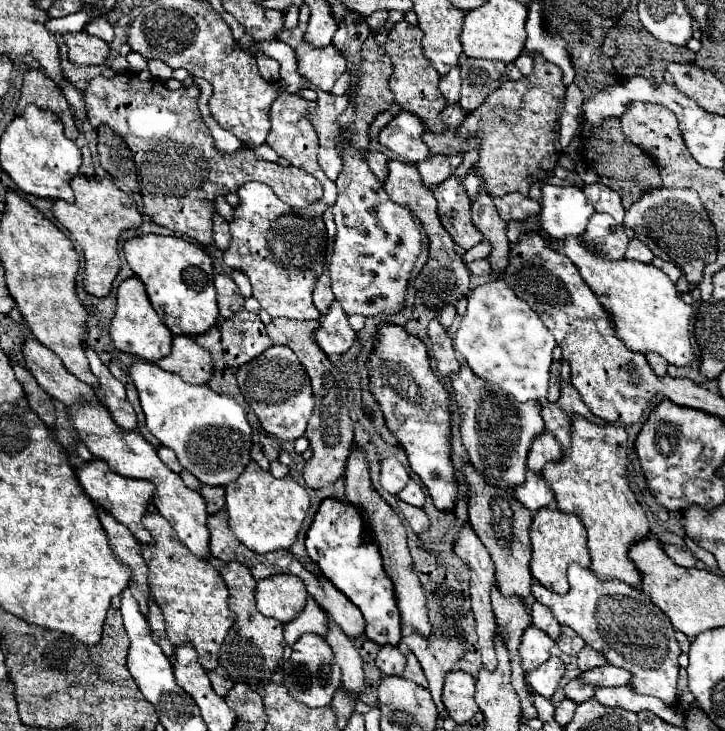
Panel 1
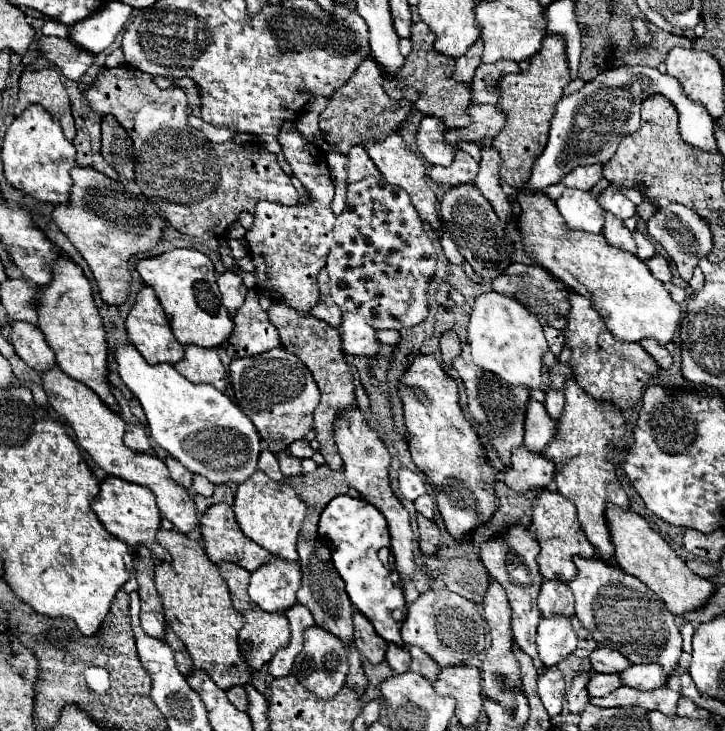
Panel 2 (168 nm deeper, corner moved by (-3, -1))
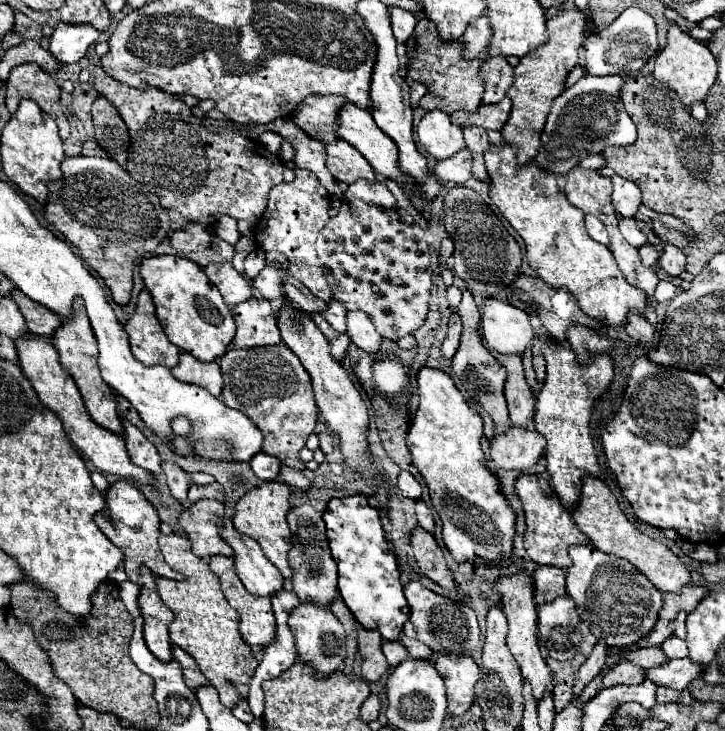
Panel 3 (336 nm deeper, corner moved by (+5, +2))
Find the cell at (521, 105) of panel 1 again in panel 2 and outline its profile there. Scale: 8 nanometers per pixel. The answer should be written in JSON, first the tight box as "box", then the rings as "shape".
{"box":[492,35,570,189],"shape":[[[546,35],[542,51],[530,59],[530,69],[526,73],[506,75],[502,79],[500,83],[502,101],[498,103],[498,109],[506,113],[506,125],[492,141],[492,145],[502,155],[500,181],[508,183],[514,189],[518,189],[520,185],[526,185],[536,157],[546,147],[550,119],[554,115],[554,105],[562,97],[564,87],[568,83],[570,83],[570,69],[566,59],[566,45],[564,45],[564,39],[556,35]]]}

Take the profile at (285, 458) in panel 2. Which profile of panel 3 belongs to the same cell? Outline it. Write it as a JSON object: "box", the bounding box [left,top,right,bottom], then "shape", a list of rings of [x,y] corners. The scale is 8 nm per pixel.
{"box":[280,464,310,488],"shape":[[[282,464],[282,470],[280,470],[280,478],[282,478],[282,482],[296,486],[296,488],[308,488],[310,486],[310,480],[302,472],[292,470],[290,466],[284,466],[284,464]]]}

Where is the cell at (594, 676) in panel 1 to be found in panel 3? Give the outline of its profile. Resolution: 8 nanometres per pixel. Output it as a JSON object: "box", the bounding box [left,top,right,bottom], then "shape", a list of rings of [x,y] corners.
{"box":[646,658,702,690],"shape":[[[690,658],[668,660],[654,668],[646,670],[646,680],[654,682],[656,686],[666,686],[674,690],[684,690],[692,680],[698,678],[702,666],[694,664]]]}

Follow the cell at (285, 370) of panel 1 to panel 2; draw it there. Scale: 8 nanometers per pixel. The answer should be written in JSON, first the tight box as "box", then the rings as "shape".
{"box":[228,347,320,453],"shape":[[[284,347],[270,349],[254,357],[232,359],[228,365],[228,377],[238,405],[256,425],[260,437],[268,443],[272,453],[288,449],[290,443],[304,439],[314,429],[312,413],[320,401],[318,385],[312,379],[310,369]]]}

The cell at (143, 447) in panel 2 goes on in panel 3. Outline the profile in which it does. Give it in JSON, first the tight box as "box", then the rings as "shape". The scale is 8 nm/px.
{"box":[124,428,162,476],"shape":[[[130,428],[128,434],[124,434],[126,438],[126,450],[130,454],[130,460],[136,464],[136,466],[142,466],[146,470],[150,470],[154,476],[160,476],[162,474],[162,468],[160,468],[160,456],[158,456],[158,450],[152,442],[146,440],[146,436],[142,432],[138,432],[136,428]]]}

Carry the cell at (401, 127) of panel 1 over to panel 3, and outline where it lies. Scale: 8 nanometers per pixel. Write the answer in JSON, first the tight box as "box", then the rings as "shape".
{"box":[418,110,466,160],"shape":[[[442,110],[426,112],[418,124],[418,140],[422,148],[436,160],[444,160],[466,148],[462,128],[452,124],[448,114]]]}

